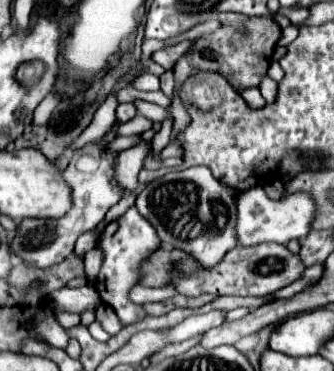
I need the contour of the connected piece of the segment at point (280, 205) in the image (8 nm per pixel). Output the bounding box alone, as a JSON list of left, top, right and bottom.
[235,187,315,247]

